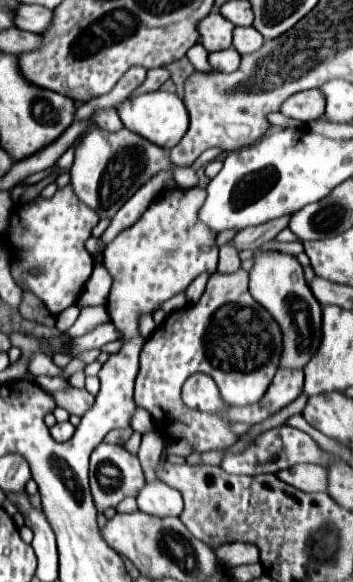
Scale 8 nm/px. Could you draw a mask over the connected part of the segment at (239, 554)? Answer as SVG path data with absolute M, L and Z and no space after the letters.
M243 542L223 544L223 546L215 548L215 556L221 562L221 566L241 566L241 564L259 562L257 546L243 544Z

